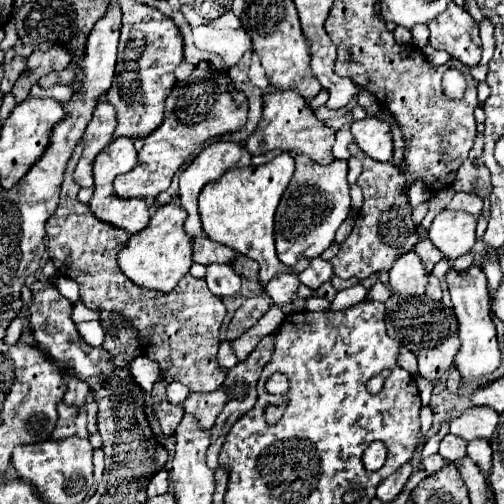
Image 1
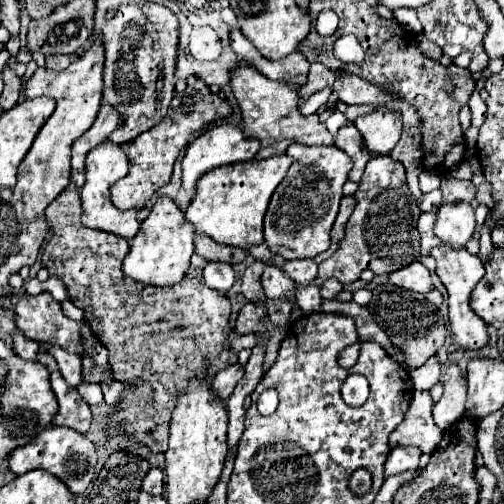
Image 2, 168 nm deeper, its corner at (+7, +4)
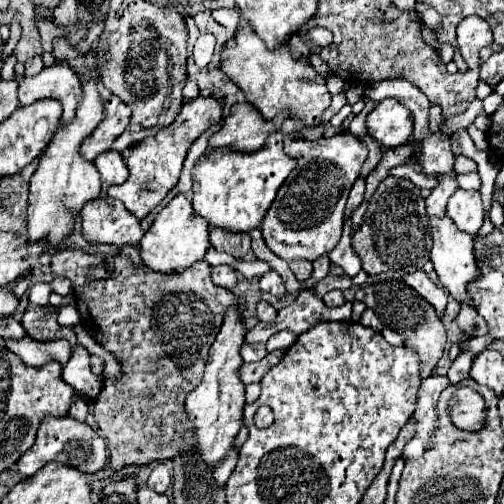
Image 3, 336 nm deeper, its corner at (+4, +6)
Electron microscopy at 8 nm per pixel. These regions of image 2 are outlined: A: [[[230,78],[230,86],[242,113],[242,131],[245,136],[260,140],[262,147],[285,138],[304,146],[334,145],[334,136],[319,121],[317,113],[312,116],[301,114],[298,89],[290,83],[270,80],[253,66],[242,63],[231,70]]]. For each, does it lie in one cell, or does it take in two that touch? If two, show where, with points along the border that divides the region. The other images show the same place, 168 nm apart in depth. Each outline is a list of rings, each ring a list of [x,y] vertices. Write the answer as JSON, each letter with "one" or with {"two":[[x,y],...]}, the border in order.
{"A":"one"}

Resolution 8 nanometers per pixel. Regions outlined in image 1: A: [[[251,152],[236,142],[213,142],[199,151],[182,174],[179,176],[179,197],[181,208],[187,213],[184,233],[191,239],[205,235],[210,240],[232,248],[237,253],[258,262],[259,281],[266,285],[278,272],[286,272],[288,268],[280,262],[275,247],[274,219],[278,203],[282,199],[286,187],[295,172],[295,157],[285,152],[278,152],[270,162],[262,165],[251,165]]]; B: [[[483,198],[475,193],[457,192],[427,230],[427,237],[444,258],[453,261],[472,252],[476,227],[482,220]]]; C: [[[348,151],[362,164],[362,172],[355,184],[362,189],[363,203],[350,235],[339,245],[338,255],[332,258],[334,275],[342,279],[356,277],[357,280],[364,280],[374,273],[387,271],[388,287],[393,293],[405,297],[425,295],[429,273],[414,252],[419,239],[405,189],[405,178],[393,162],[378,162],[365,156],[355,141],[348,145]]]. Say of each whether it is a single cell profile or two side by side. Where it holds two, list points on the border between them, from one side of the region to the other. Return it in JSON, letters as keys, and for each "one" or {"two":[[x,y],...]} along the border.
{"A":{"two":[[250,165],[228,169],[219,177],[208,182],[199,191],[198,210],[204,234]]},"B":{"two":[[446,209],[465,211],[479,220]]},"C":{"two":[[413,249],[401,253],[386,270]]}}

